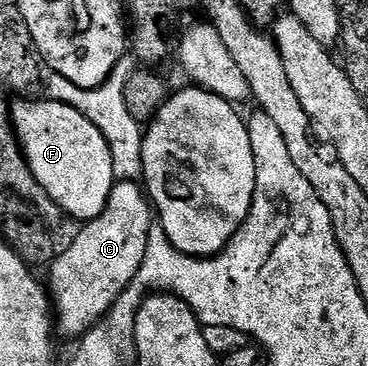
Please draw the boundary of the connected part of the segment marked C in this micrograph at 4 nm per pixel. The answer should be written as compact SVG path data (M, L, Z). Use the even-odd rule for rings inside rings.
M135 181L116 182L109 193L104 211L91 222L84 222L78 228L73 245L69 245L69 249L65 249L65 253L54 256L55 264L51 267L49 291L53 296L54 310L57 312L58 334L60 331L61 334L78 340L106 315L117 301L118 295L136 276L141 265L148 262L147 238L151 235L151 219L153 223L153 207L144 188Z

